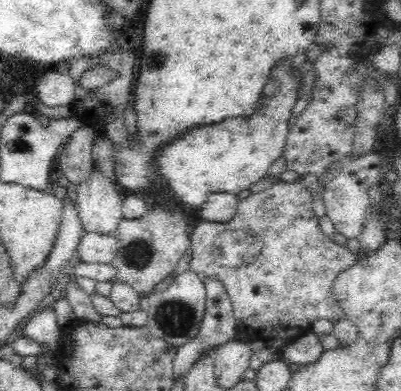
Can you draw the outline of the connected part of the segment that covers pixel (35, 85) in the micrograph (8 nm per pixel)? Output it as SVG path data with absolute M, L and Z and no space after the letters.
M56 69L36 77L31 83L31 90L35 100L41 101L47 107L70 106L74 100L75 80L71 76L63 75Z

